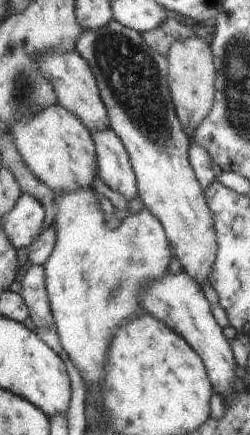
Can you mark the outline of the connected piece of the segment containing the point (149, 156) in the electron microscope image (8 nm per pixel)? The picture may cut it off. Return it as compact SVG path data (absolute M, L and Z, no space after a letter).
M115 19L103 28L83 30L75 51L85 59L95 77L111 129L127 150L144 208L162 224L182 270L202 287L202 284L210 282L209 274L217 256L217 236L203 189L189 164L190 137L183 130L175 112L167 82L166 55L149 48L140 32L119 24Z

